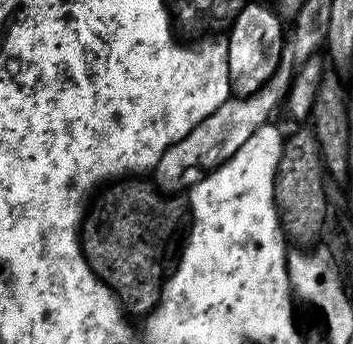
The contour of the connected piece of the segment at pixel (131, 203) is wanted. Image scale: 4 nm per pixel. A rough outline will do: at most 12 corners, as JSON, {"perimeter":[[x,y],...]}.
{"perimeter":[[126,177],[93,200],[82,253],[131,316],[162,299],[182,211]]}

